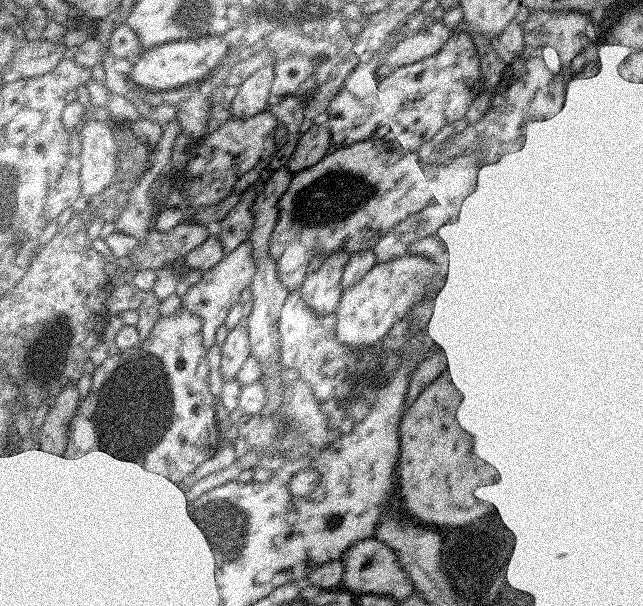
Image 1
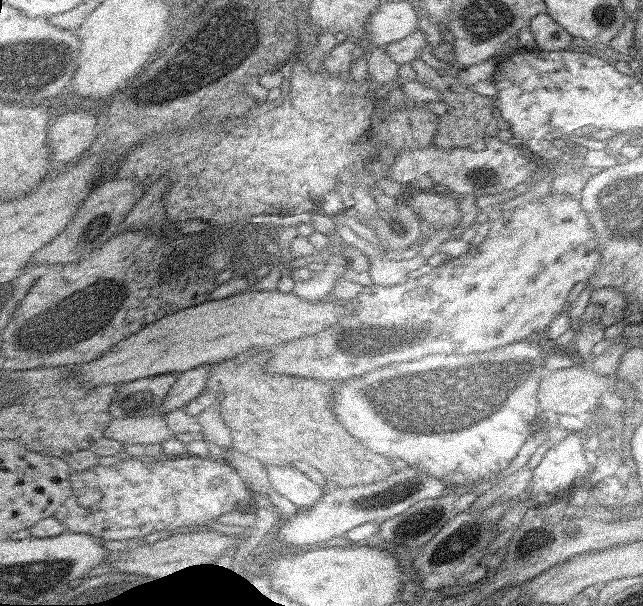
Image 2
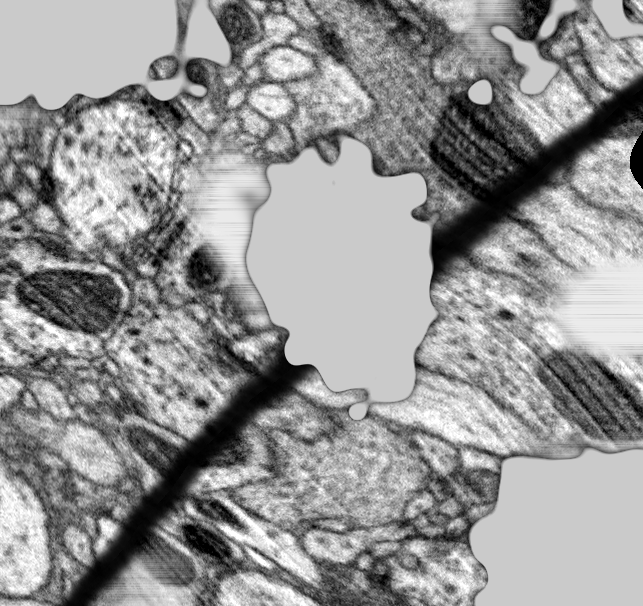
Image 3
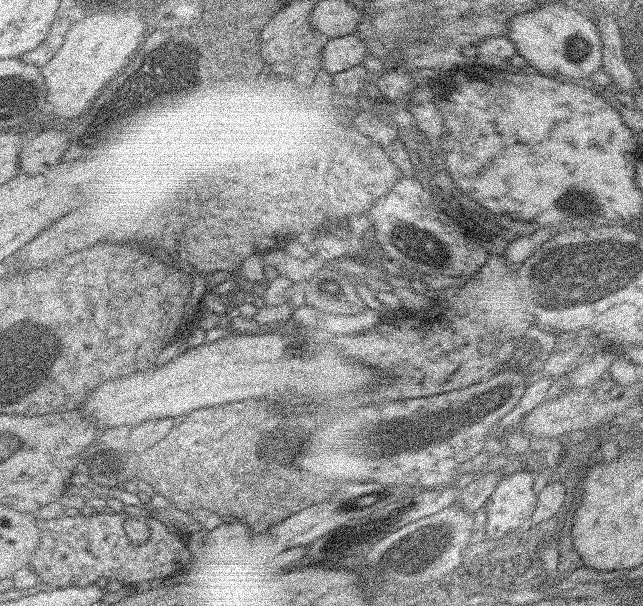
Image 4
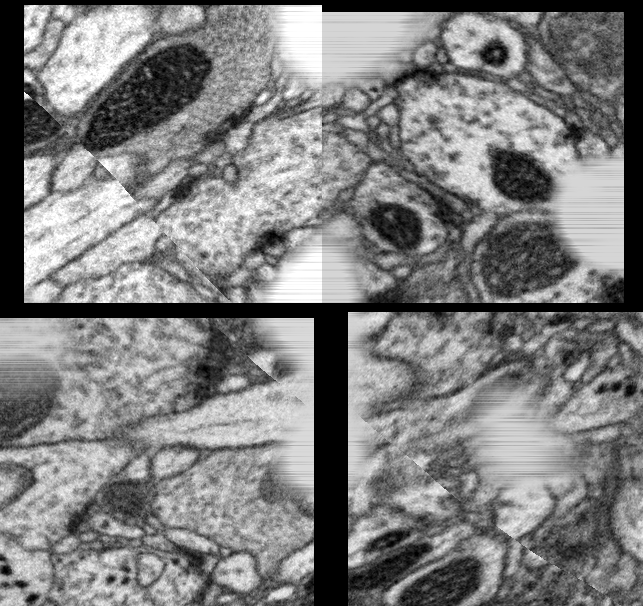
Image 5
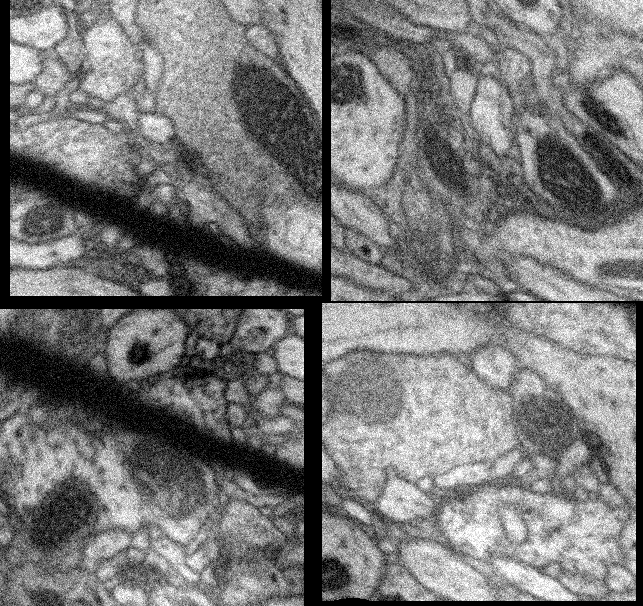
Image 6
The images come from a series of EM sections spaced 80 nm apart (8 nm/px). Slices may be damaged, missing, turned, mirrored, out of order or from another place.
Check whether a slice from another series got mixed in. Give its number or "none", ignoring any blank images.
1

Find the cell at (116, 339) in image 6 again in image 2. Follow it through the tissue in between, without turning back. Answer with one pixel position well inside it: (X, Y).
(577, 2)

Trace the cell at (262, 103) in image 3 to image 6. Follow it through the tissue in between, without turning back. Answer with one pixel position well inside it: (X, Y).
(294, 356)

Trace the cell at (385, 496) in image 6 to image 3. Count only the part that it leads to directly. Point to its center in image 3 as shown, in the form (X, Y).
(330, 548)

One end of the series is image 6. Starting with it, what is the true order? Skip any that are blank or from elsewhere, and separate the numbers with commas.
6, 5, 4, 3, 2

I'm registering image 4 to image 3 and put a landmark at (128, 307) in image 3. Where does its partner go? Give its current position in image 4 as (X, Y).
(523, 279)

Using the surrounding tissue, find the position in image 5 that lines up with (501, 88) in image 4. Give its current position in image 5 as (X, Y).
(435, 84)

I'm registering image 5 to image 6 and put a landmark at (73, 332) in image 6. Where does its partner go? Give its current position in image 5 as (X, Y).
(568, 43)

